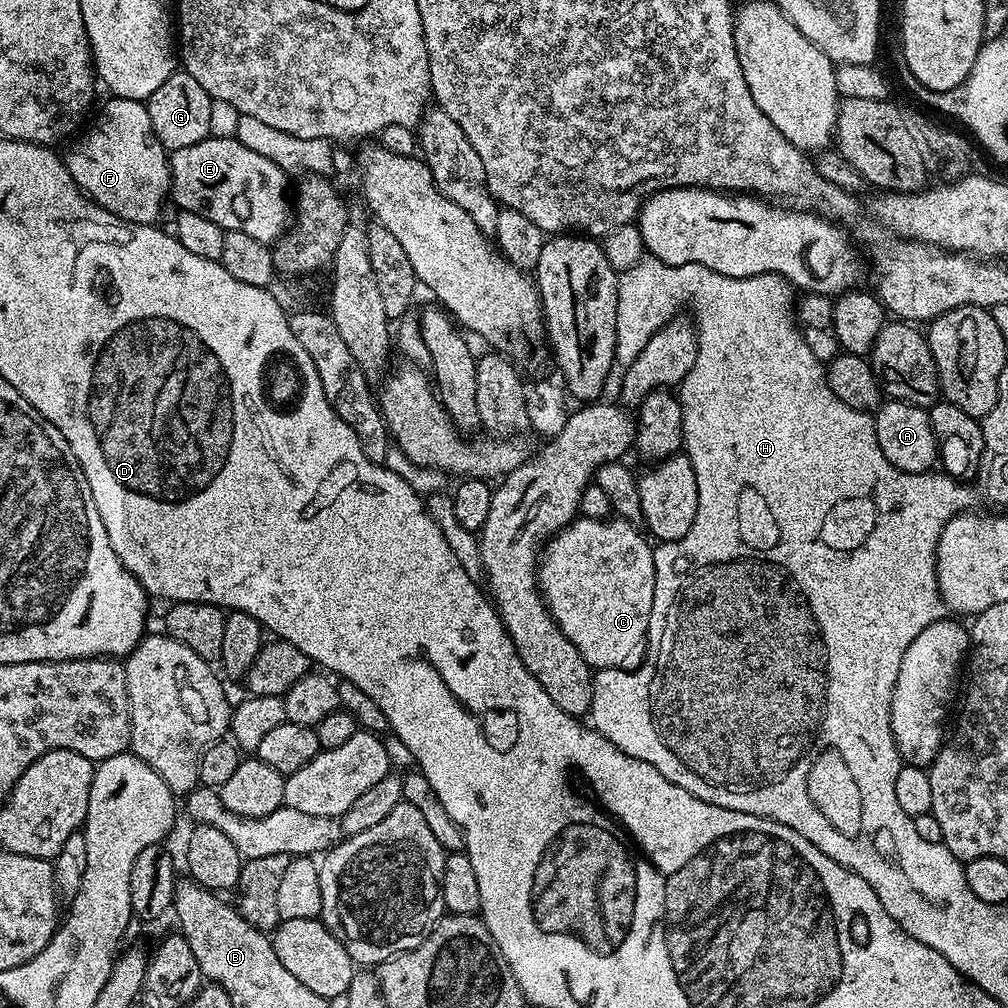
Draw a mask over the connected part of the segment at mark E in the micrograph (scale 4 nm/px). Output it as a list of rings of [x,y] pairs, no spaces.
[[[209,136],[202,142],[194,142],[194,146],[186,146],[182,150],[172,152],[168,158],[168,169],[172,175],[170,189],[171,199],[176,199],[176,208],[182,212],[202,214],[202,218],[210,218],[210,222],[218,222],[225,232],[245,232],[250,238],[258,238],[258,242],[269,246],[284,235],[290,224],[290,184],[284,169],[270,158],[248,150],[242,142],[235,138],[218,138]]]

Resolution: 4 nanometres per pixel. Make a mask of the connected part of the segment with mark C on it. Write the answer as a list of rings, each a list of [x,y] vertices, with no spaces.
[[[577,518],[565,528],[561,528],[555,536],[551,537],[543,545],[538,557],[538,587],[540,595],[544,597],[544,603],[548,605],[548,613],[556,619],[557,626],[574,642],[578,654],[588,663],[589,668],[599,670],[602,668],[618,668],[622,672],[631,672],[645,663],[648,652],[648,627],[650,626],[650,610],[654,610],[654,558],[652,557],[653,545],[644,541],[645,533],[635,524],[623,518],[607,518],[590,520]]]

